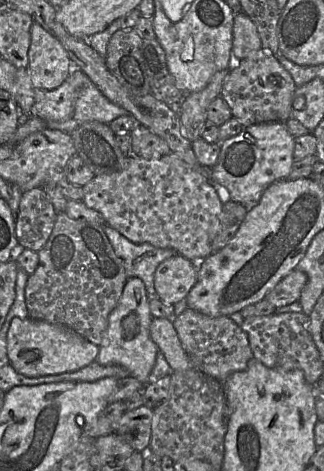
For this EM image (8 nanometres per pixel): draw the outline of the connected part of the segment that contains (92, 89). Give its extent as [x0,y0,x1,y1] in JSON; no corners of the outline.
[30,68,129,134]

